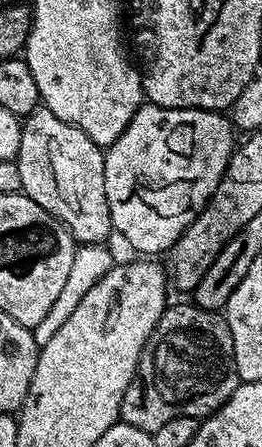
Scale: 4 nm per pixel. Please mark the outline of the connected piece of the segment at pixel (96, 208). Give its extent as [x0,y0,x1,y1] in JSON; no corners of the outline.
[16,107,110,227]

